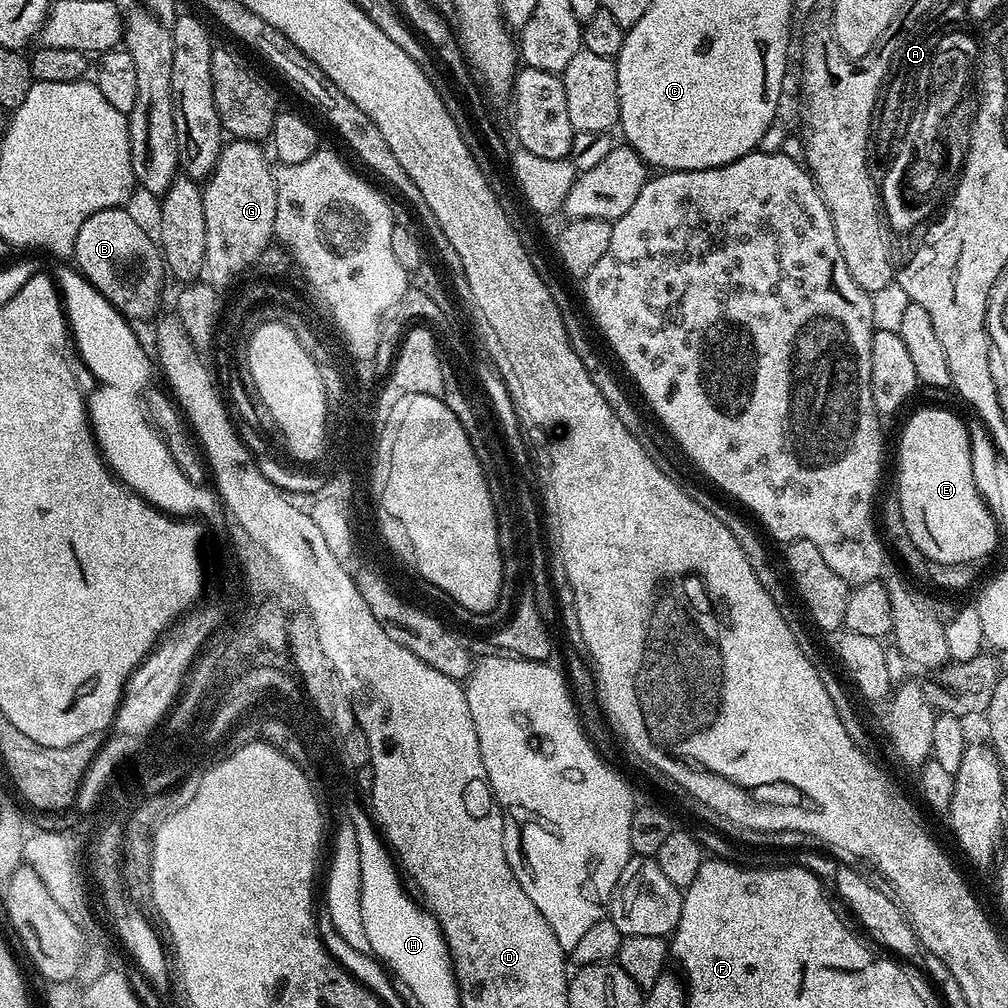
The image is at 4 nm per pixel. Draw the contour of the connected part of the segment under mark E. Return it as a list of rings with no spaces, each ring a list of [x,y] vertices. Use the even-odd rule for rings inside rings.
[[[924,408],[921,412],[916,412],[904,424],[904,433],[900,436],[900,516],[904,520],[904,528],[908,532],[908,537],[912,539],[912,548],[921,552],[924,560],[933,560],[943,564],[971,564],[980,562],[983,556],[988,556],[998,545],[998,525],[996,519],[989,512],[980,496],[978,486],[974,482],[974,470],[972,469],[972,459],[970,458],[970,438],[968,437],[968,425],[962,419],[959,420],[952,412],[947,412],[944,408]]]

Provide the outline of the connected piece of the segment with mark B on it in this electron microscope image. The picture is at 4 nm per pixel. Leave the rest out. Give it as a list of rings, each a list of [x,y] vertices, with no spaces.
[[[121,206],[90,214],[90,218],[86,218],[86,222],[82,222],[78,230],[72,256],[79,272],[128,321],[151,321],[161,311],[160,295],[164,292],[164,276],[166,280],[164,253],[160,251],[160,245],[154,239],[153,233],[151,236],[128,210]]]

